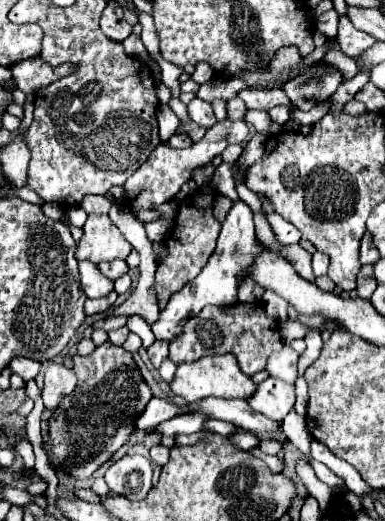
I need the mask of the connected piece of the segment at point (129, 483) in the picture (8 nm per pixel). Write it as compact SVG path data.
M124 455L104 475L110 491L130 499L142 501L152 489L152 465L142 455Z

